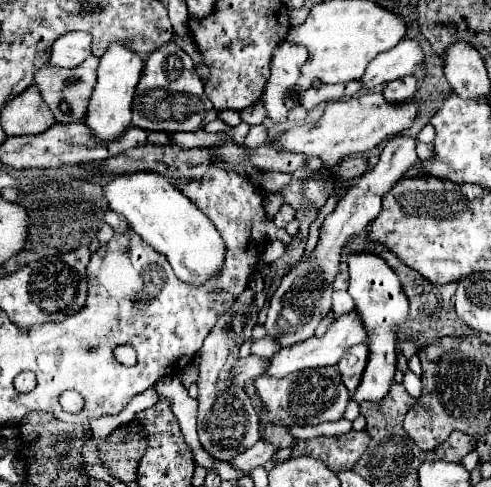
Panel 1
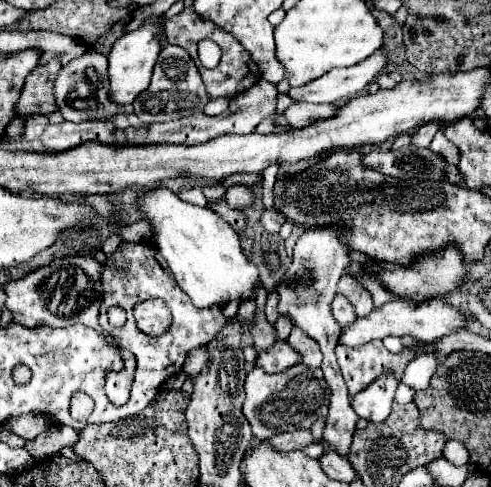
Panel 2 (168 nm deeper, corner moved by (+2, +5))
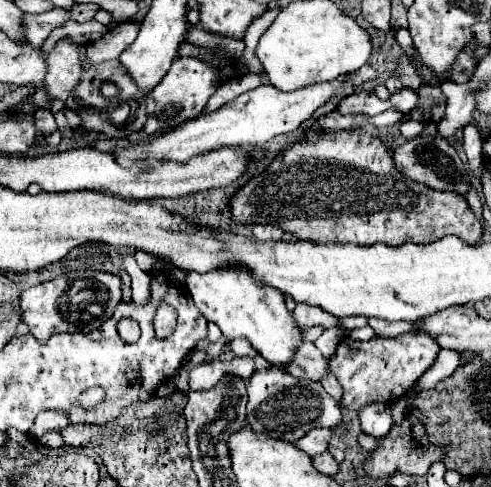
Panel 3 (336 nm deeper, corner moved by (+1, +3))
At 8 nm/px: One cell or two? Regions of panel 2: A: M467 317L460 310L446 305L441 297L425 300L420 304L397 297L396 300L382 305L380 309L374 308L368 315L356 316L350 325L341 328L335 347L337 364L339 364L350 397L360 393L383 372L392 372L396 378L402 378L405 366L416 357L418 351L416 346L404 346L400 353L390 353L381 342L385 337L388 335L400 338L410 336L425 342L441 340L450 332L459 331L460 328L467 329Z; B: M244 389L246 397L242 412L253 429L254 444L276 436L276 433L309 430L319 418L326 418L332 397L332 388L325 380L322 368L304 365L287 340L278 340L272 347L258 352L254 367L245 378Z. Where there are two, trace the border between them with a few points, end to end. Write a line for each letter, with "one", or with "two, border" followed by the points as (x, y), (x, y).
A: two, border (380, 340), (378, 338), (368, 340), (355, 348), (348, 348), (341, 344), (337, 345)
B: two, border (300, 363), (289, 365), (283, 370), (272, 373), (266, 372), (259, 366), (254, 366)

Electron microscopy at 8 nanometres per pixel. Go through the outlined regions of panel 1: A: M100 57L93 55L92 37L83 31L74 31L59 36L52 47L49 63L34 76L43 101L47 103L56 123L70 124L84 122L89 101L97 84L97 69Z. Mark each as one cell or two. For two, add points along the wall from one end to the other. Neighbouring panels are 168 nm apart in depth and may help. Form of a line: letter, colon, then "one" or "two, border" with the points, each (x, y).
A: two, border (92, 55), (89, 55), (74, 67), (60, 68), (48, 64)

